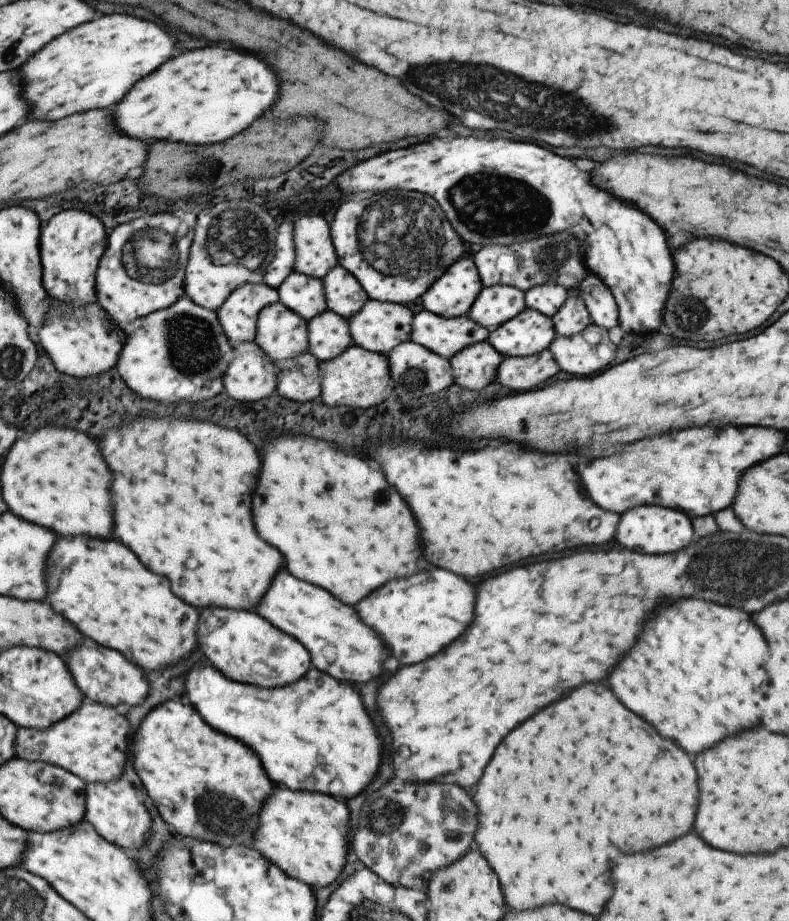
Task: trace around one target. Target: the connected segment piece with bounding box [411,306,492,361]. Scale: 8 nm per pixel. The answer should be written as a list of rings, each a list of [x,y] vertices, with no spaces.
[[[416,306],[411,340],[450,361],[462,349],[488,340],[491,331],[468,315],[443,317]]]

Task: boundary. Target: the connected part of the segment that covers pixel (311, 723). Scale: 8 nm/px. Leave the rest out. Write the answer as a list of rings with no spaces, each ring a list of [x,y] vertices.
[[[196,666],[186,676],[186,694],[214,730],[248,742],[260,754],[272,782],[292,790],[354,798],[376,778],[382,764],[382,740],[360,694],[350,684],[318,674],[316,668],[300,682],[266,690],[232,682],[212,666]]]

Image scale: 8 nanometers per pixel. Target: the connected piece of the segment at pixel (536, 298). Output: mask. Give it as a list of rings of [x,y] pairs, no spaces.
[[[555,283],[533,286],[525,292],[525,303],[528,309],[537,310],[552,318],[566,302],[570,293]]]

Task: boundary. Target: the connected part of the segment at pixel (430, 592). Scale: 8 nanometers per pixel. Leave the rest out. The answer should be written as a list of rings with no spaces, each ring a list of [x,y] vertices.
[[[432,568],[406,580],[388,582],[364,598],[356,610],[364,622],[376,628],[400,664],[416,664],[438,654],[468,630],[474,618],[474,602],[476,590],[472,582],[450,570]]]

